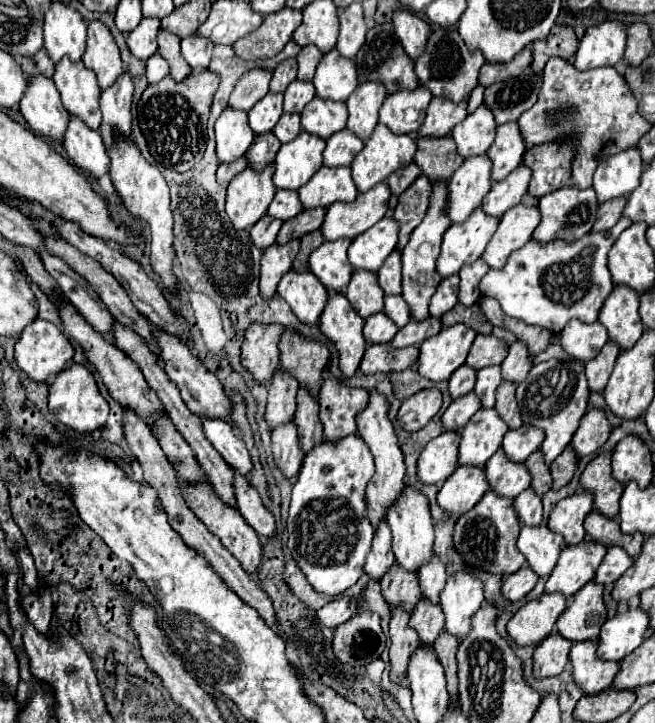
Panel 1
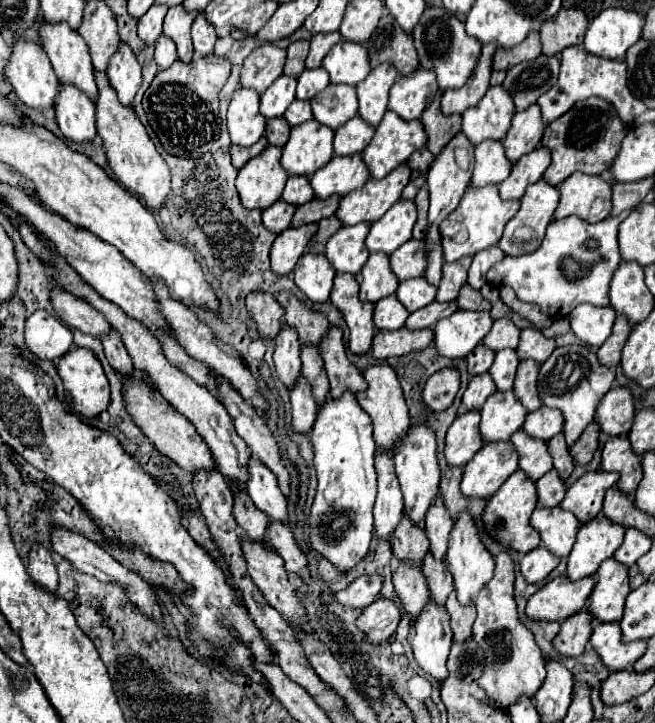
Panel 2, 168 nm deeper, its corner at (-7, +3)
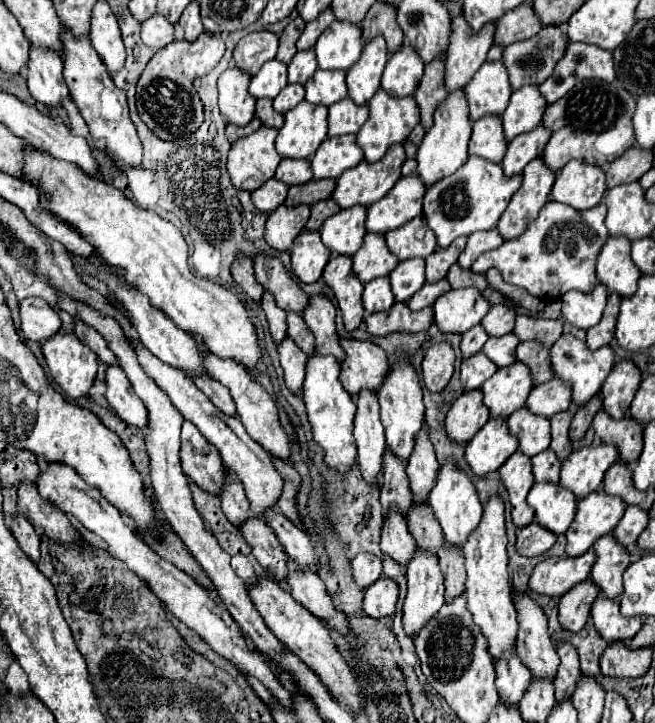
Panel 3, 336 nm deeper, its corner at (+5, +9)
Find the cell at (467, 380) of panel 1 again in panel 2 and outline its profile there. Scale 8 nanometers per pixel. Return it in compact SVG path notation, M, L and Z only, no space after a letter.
M478 345L476 351L472 351L468 355L468 373L470 373L470 377L486 373L490 369L492 361L494 361L494 351L490 351L484 345Z

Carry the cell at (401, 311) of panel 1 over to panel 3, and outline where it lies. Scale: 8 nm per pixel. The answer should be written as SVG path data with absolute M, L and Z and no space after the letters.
M424 259L400 261L390 273L390 283L396 301L408 301L424 285Z

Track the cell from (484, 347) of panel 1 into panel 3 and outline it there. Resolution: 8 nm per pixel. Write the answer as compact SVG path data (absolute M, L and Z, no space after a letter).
M492 305L488 315L482 319L484 329L488 329L488 335L500 337L514 329L516 323L516 311L506 305Z

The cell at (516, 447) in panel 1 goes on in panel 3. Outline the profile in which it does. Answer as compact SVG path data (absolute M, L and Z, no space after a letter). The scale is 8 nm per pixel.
M558 377L550 379L544 385L534 387L526 401L526 405L532 413L546 415L546 417L566 411L570 407L570 403L572 403L572 389L568 389L568 385L564 385L564 381L560 381Z

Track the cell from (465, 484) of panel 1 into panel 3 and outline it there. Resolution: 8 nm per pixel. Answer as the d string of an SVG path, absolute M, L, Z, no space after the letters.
M488 421L468 443L466 461L476 475L496 471L518 449L516 437L508 433L508 421Z

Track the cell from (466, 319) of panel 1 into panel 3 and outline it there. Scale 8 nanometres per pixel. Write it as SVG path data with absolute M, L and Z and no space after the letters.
M454 263L448 271L448 281L452 289L462 289L462 287L472 287L474 285L474 273L472 269L460 269L458 263Z

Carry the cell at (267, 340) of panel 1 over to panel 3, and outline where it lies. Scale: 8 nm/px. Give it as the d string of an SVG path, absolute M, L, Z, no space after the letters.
M236 257L236 261L232 263L232 277L234 281L254 299L260 301L264 287L260 287L260 283L254 277L254 267L252 267L252 259L250 257Z

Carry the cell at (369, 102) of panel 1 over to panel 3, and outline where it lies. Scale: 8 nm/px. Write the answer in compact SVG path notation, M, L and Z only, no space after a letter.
M374 37L364 45L364 53L360 55L360 61L352 65L346 73L348 83L348 95L354 103L364 105L372 99L372 95L380 89L380 79L384 65L388 61L388 49L384 37Z

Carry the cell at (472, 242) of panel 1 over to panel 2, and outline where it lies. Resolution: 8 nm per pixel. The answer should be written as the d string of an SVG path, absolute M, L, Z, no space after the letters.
M488 185L488 187L480 187L480 189L468 187L468 191L464 193L456 211L452 211L452 215L446 217L440 225L444 261L454 263L462 257L474 257L478 251L496 245L498 239L502 237L506 221L512 219L512 215L518 211L518 207L520 207L520 201L502 201L496 185Z

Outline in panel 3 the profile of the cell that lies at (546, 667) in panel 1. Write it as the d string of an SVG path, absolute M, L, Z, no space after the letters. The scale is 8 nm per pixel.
M590 579L574 585L568 593L564 593L558 607L560 625L568 631L578 633L590 617L590 607L598 597L598 593L600 589L596 589L596 585L592 585Z

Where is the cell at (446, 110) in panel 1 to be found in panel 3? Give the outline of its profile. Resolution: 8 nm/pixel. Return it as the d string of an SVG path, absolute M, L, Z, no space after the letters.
M462 15L452 19L452 41L448 43L448 53L446 53L446 89L448 91L464 87L466 81L472 79L472 75L480 69L480 65L486 61L488 49L494 43L494 31L496 31L496 25L484 25L484 29L472 31L468 29L468 23L464 21Z

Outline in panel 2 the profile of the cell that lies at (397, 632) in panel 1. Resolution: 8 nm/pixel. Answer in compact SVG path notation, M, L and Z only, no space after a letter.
M400 563L400 567L394 571L394 589L404 605L404 611L410 617L410 625L420 617L420 611L424 611L430 593L426 587L426 579L422 575L420 567L414 567L410 563Z

